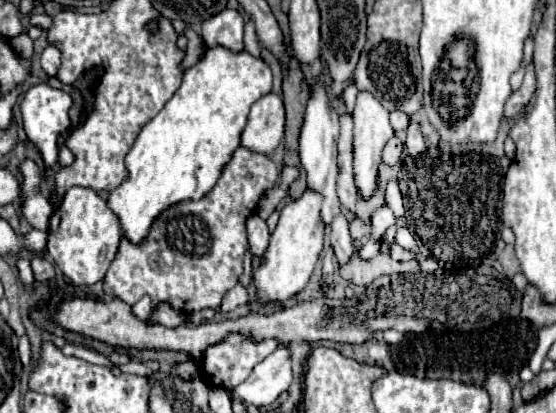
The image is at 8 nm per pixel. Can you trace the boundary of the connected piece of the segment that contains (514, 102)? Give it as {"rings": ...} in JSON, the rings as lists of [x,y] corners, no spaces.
{"rings":[[[531,62],[531,64],[527,64],[527,68],[525,68],[523,86],[509,96],[509,100],[507,100],[507,104],[505,104],[505,114],[503,114],[503,118],[505,118],[505,120],[511,120],[513,116],[519,116],[521,110],[523,110],[523,106],[529,104],[533,92],[535,92],[535,70],[533,70],[533,62]]]}

